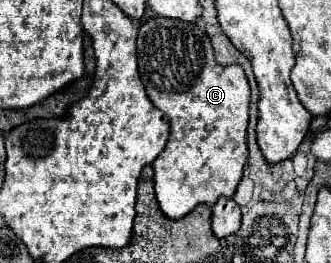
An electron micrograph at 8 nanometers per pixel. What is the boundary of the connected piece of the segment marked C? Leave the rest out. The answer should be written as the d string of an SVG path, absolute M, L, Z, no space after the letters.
M152 17L138 29L138 71L150 101L170 119L168 143L152 163L154 189L162 213L170 219L182 219L200 203L214 205L222 195L232 197L248 161L246 127L250 113L250 85L244 69L240 65L218 65L210 37L196 23Z

